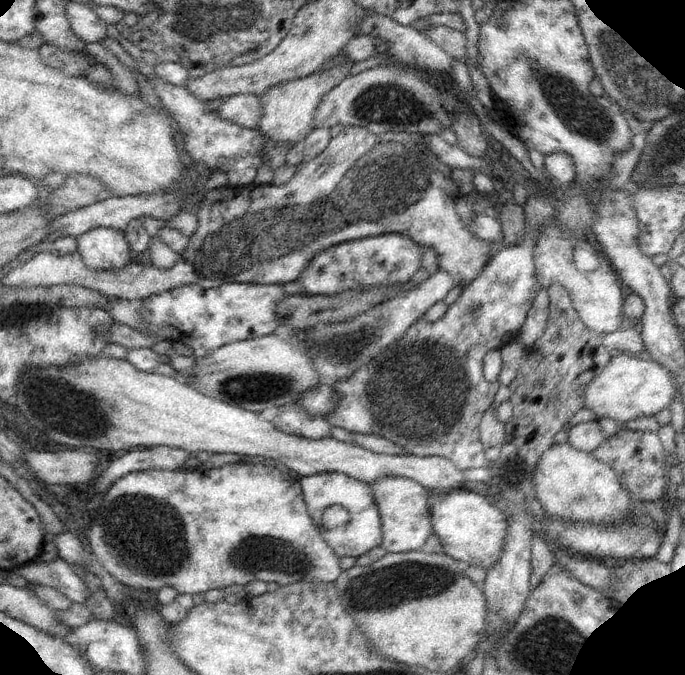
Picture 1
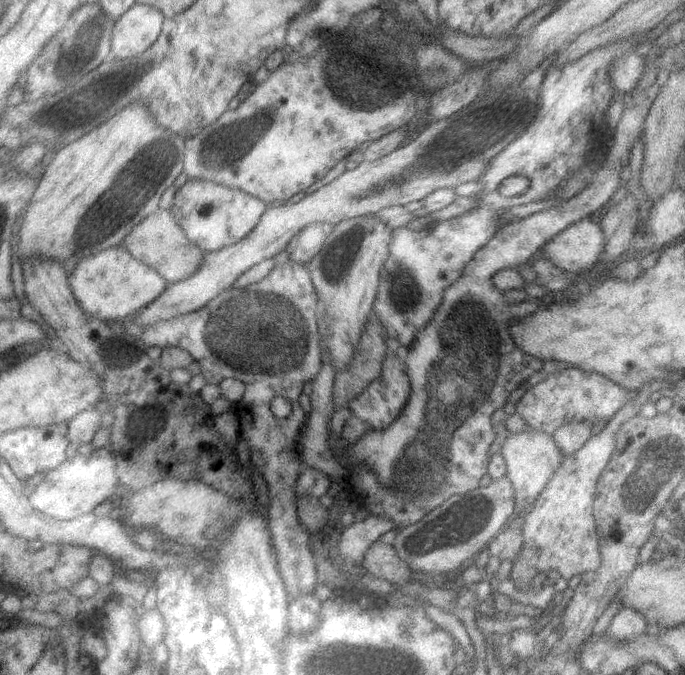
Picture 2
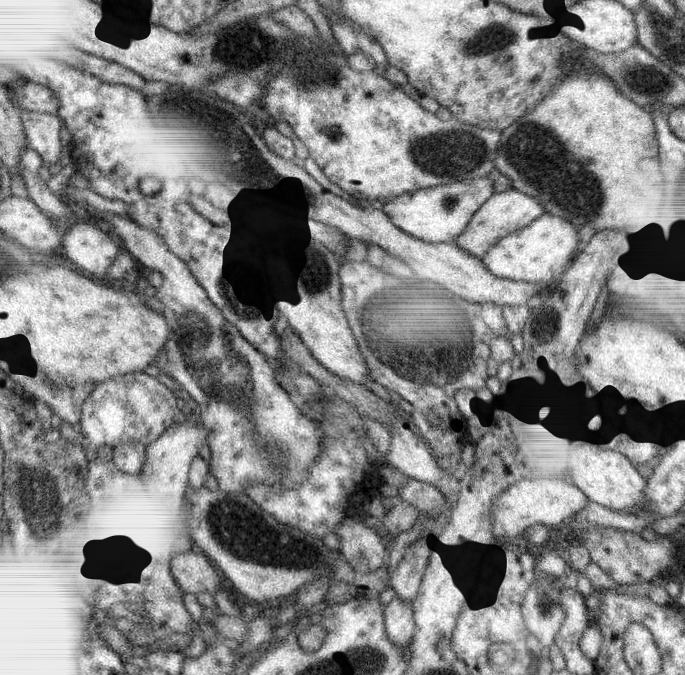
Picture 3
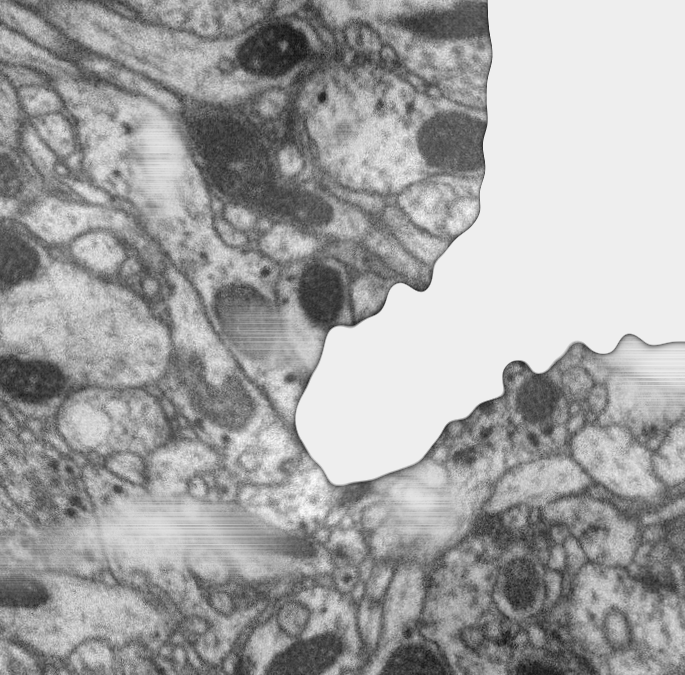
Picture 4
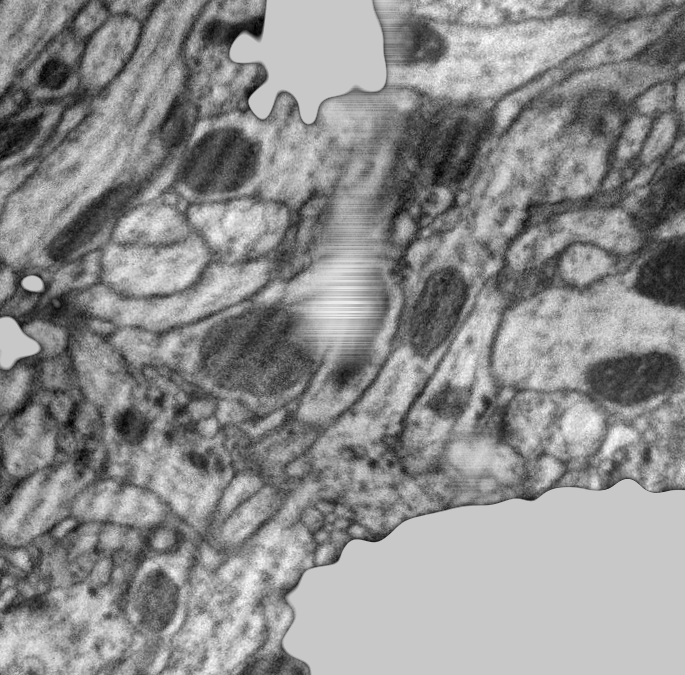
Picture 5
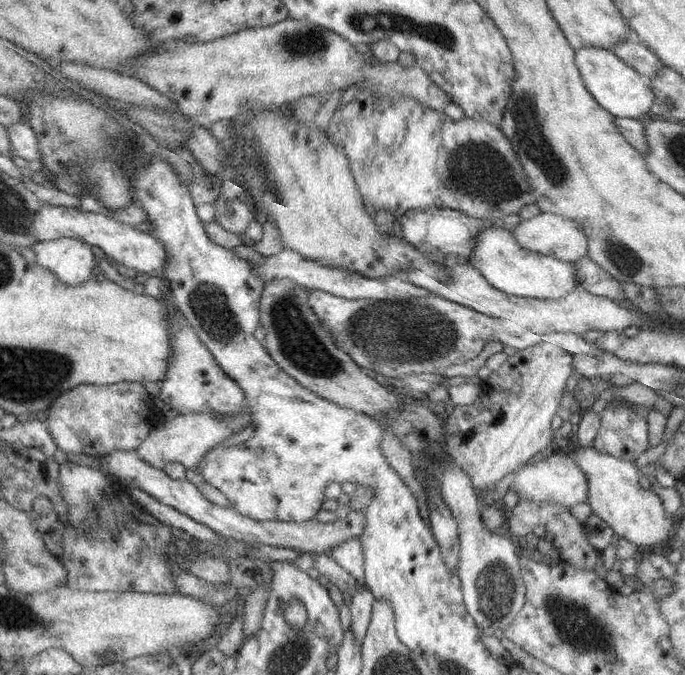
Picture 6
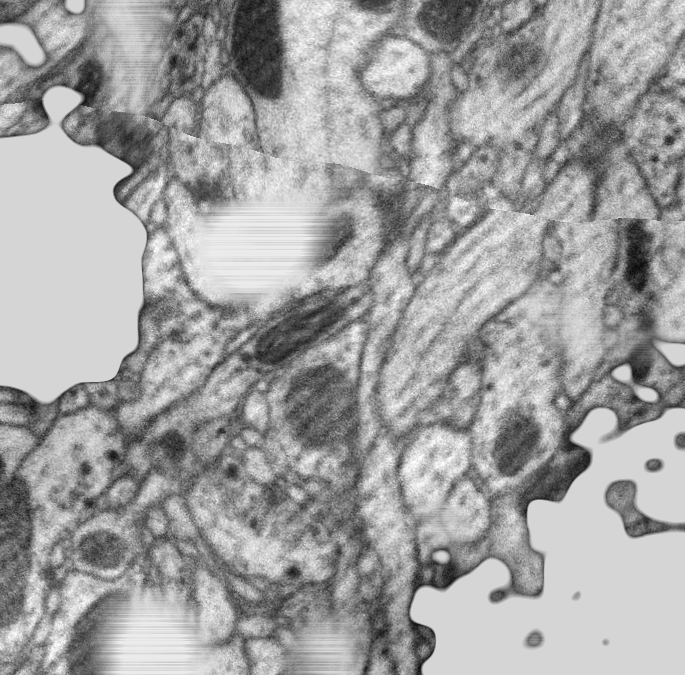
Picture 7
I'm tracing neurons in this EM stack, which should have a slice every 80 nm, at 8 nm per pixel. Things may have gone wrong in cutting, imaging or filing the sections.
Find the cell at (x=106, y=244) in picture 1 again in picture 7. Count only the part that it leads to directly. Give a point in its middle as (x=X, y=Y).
(x=405, y=65)

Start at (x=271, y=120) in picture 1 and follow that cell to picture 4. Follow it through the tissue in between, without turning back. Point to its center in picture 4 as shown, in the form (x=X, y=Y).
(x=167, y=471)

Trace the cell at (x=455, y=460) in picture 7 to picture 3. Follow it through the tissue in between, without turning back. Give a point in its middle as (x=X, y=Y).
(x=543, y=249)

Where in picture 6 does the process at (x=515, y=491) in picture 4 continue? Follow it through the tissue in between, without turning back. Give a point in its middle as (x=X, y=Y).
(x=556, y=478)

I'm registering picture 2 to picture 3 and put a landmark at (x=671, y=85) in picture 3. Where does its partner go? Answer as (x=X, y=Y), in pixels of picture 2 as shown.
(x=63, y=109)

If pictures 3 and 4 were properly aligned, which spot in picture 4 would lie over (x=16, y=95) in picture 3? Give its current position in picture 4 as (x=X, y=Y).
(x=26, y=95)

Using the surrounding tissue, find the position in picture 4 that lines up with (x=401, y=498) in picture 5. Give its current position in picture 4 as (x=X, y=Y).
(x=283, y=501)

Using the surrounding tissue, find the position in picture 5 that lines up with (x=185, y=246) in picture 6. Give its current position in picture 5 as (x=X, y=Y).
(x=475, y=236)

